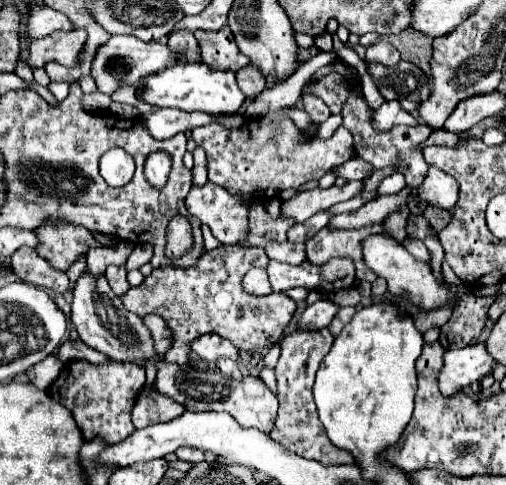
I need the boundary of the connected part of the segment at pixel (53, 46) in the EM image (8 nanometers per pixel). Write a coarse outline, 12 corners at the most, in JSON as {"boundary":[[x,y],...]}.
{"boundary":[[81,28],[53,32],[29,46],[27,64],[73,66],[73,52],[85,45]]}

